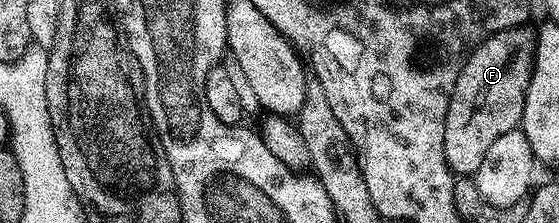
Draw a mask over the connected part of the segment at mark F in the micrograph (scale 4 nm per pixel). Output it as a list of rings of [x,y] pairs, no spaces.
[[[529,25],[496,32],[466,58],[444,120],[444,156],[455,176],[473,176],[484,161],[484,152],[504,132],[519,129],[530,76],[534,71],[535,31]]]

